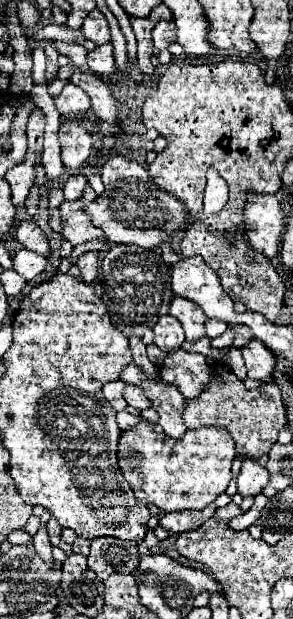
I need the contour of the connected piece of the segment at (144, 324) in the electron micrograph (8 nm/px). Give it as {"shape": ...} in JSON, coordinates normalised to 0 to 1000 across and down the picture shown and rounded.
{"shape":[[[379,394],[345,423],[345,459],[345,485],[365,494],[379,520],[433,546],[488,546],[488,536],[536,523],[543,507],[556,511],[577,504],[577,488],[590,481],[590,468],[577,462],[577,430],[549,420],[536,404]]]}

